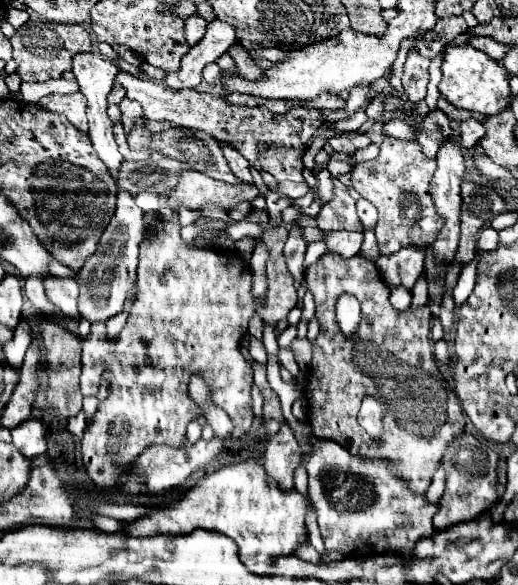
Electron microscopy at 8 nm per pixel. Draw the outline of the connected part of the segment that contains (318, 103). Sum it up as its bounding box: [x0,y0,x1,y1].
[304,92,344,110]

